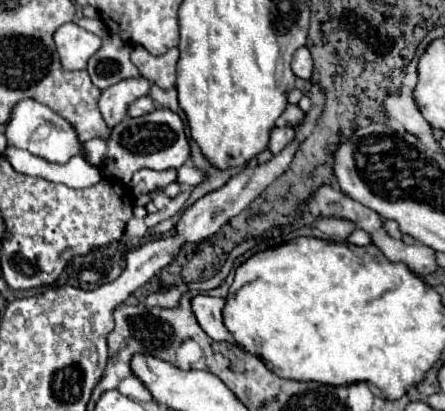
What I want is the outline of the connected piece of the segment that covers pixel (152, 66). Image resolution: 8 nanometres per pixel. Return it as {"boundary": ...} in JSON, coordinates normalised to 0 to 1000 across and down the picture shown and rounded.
{"boundary":[[[324,112],[297,117],[297,151],[315,170],[324,190],[355,204],[360,214],[387,214],[396,204],[396,151],[400,151],[400,117],[382,117],[364,136],[342,136]]]}

